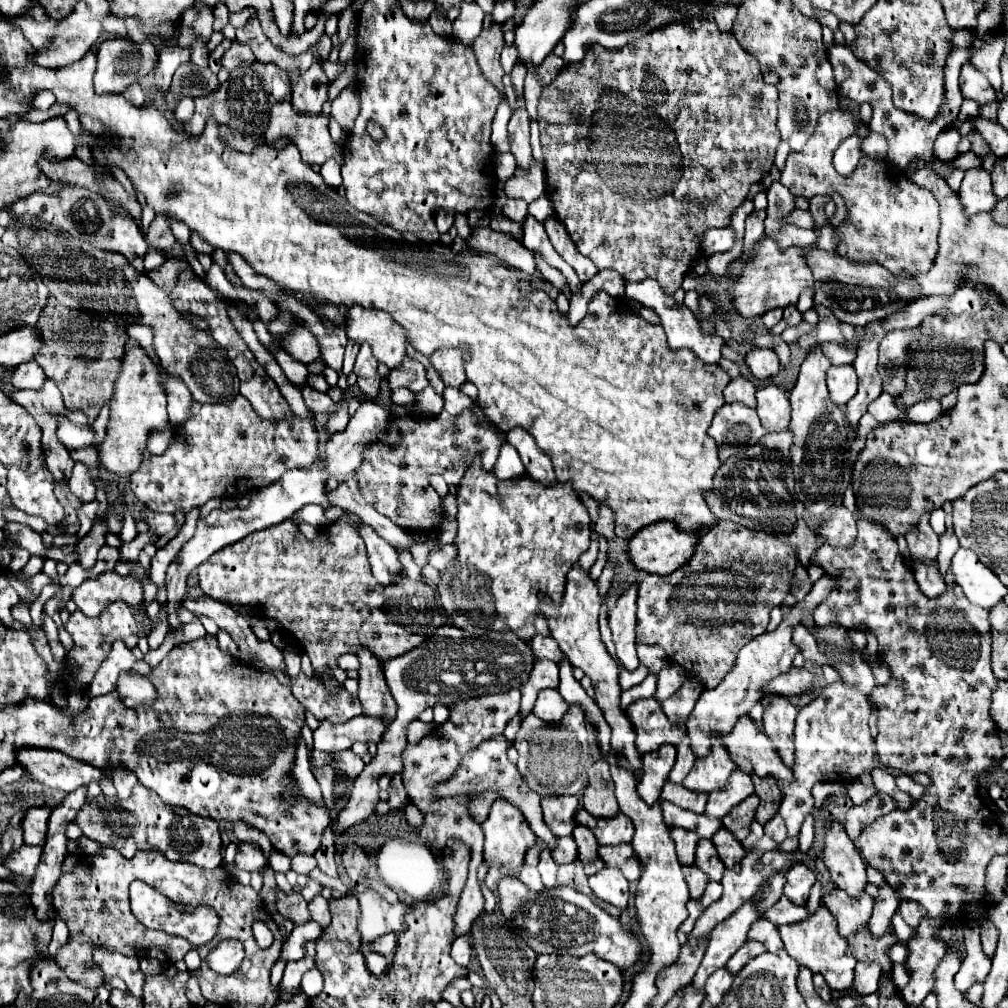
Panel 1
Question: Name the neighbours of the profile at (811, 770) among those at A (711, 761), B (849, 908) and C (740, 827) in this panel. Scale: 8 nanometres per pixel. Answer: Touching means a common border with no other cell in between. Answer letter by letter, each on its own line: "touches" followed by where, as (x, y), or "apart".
A: apart
B: apart
C: apart

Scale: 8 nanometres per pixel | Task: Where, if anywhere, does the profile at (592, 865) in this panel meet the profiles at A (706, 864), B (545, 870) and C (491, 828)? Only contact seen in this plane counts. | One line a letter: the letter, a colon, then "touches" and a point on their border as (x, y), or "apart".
A: apart
B: apart
C: apart

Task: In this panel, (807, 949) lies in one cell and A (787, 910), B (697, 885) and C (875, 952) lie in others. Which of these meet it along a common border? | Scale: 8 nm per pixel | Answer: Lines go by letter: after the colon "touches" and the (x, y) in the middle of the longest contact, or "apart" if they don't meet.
A: touches (793, 923)
B: apart
C: touches (848, 952)

